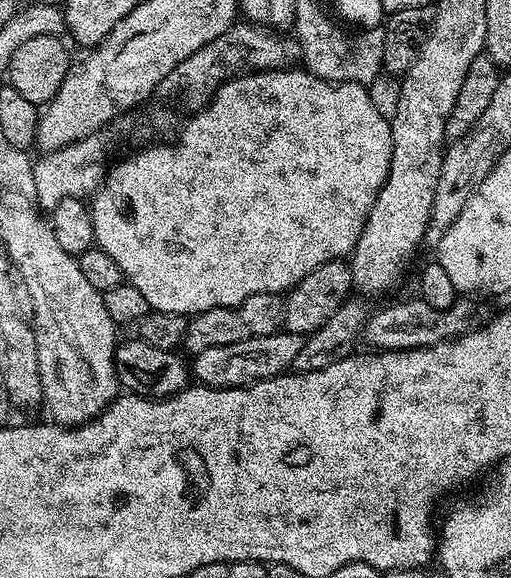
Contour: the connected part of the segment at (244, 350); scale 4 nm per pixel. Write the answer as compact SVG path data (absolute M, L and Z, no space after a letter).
M279 330L260 338L232 342L228 346L208 346L208 350L193 353L193 379L207 388L243 388L273 376L289 373L296 362L296 354L300 354L306 339L307 337L295 332Z

